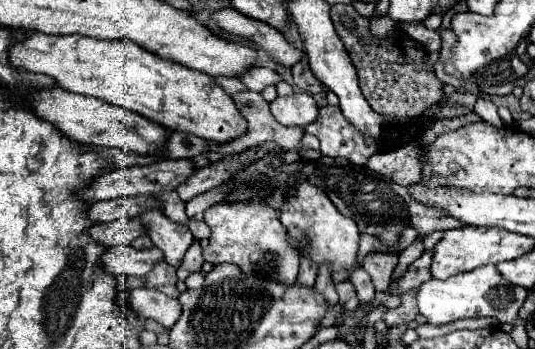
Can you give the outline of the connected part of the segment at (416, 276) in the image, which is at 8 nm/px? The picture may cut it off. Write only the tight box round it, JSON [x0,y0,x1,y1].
[390,250,432,296]

